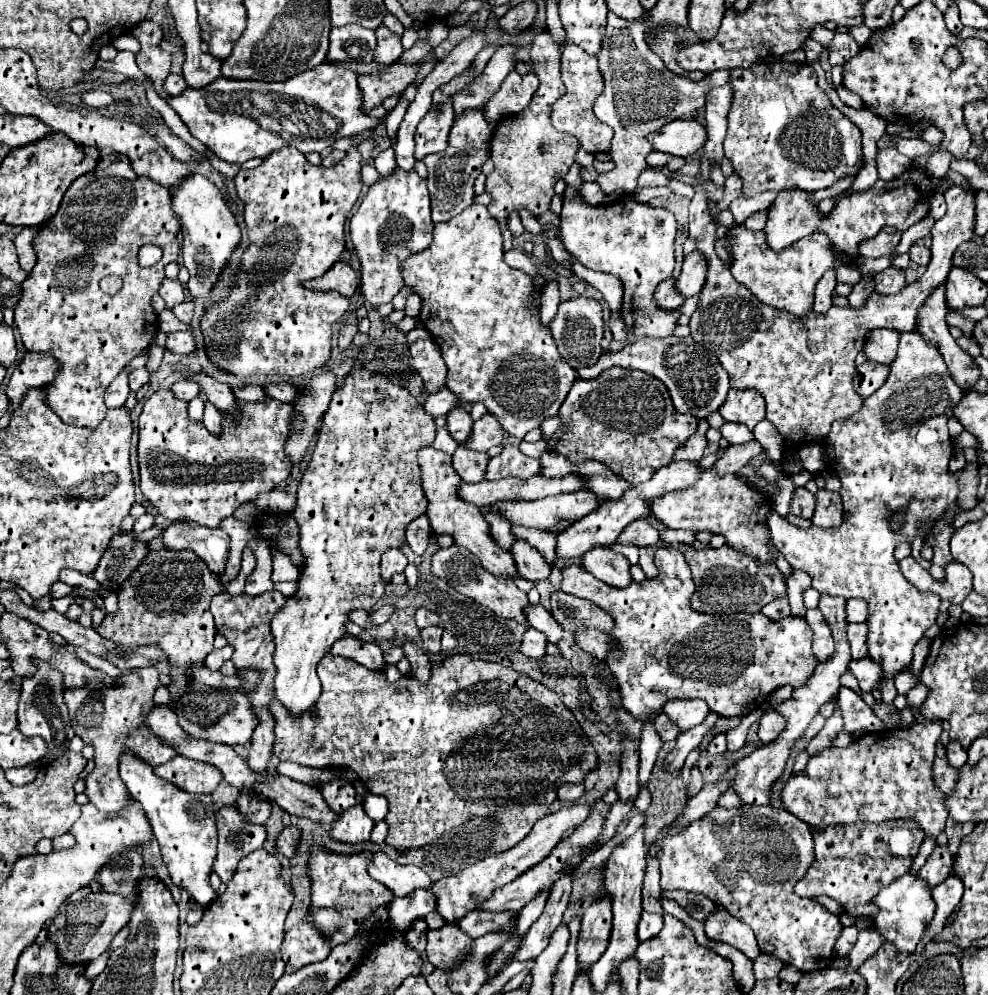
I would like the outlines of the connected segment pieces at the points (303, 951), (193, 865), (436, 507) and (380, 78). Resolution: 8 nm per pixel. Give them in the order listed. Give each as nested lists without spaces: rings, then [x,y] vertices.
[[[306,916],[302,922],[296,922],[284,938],[282,944],[282,960],[294,968],[302,968],[306,964],[320,962],[328,958],[332,950],[332,942],[324,932],[312,924],[310,916]]]
[[[124,752],[124,756],[120,756],[120,776],[130,796],[142,804],[150,820],[172,882],[186,890],[190,898],[208,906],[216,898],[208,876],[216,858],[216,814],[220,806],[212,800],[212,796],[192,796],[192,792],[188,794],[182,788],[160,780],[152,772],[152,766],[144,764],[138,756],[132,756],[132,752]]]
[[[426,446],[426,448],[420,448],[418,462],[420,462],[420,470],[422,470],[422,486],[424,486],[424,492],[428,498],[426,516],[430,520],[430,530],[438,536],[442,536],[442,534],[452,536],[454,544],[468,548],[480,560],[482,568],[492,572],[494,576],[504,576],[504,578],[516,580],[518,578],[516,562],[512,560],[512,554],[508,550],[500,548],[494,542],[494,538],[490,534],[490,524],[482,516],[480,508],[460,500],[458,488],[460,488],[462,480],[460,480],[460,476],[456,476],[456,470],[452,468],[452,456],[442,450],[436,450],[434,446]]]
[[[392,64],[384,70],[376,70],[372,74],[360,74],[358,86],[362,90],[362,112],[370,114],[372,108],[380,106],[388,96],[402,94],[416,78],[416,66]]]

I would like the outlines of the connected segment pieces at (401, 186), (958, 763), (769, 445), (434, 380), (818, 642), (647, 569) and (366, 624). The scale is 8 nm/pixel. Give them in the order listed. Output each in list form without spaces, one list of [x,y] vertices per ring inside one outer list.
[[[398,168],[370,186],[358,212],[350,220],[350,238],[360,258],[360,288],[372,306],[390,302],[404,288],[400,264],[408,256],[422,252],[432,244],[432,230],[434,224],[430,220],[428,188],[414,170],[404,172]]]
[[[950,742],[948,746],[946,746],[946,758],[948,758],[948,762],[950,762],[950,766],[954,766],[954,768],[962,768],[964,764],[966,764],[966,750],[962,748],[962,744],[956,744],[956,742]]]
[[[762,420],[754,428],[754,438],[768,450],[768,454],[772,456],[774,462],[780,460],[780,456],[782,456],[782,436],[778,434],[778,430],[768,420]]]
[[[418,338],[410,344],[410,354],[414,360],[416,372],[422,376],[426,390],[432,394],[436,392],[446,380],[446,364],[442,360],[442,352],[432,338]]]
[[[818,608],[808,610],[808,612],[806,612],[806,620],[808,620],[810,628],[814,630],[812,650],[814,650],[816,658],[818,658],[820,662],[824,662],[824,660],[830,658],[830,654],[832,654],[832,634],[830,634],[830,628],[828,628],[828,624]]]
[[[642,546],[640,548],[640,568],[644,570],[646,578],[654,578],[658,572],[656,572],[656,566],[654,566],[654,552],[656,552],[658,546]]]
[[[354,610],[354,612],[350,612],[350,620],[354,624],[358,624],[360,628],[374,628],[376,626],[376,624],[370,622],[370,614],[366,610]]]

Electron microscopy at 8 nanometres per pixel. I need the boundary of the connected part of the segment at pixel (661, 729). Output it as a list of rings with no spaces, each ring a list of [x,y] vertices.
[[[662,712],[660,716],[656,716],[654,724],[656,724],[656,730],[658,730],[662,742],[676,740],[676,736],[678,736],[678,732],[676,732],[676,724],[672,724],[672,722],[668,720],[668,716],[664,716],[664,712]]]

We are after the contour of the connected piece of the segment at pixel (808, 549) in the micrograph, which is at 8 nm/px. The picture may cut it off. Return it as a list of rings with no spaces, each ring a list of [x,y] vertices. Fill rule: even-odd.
[[[904,332],[898,346],[898,356],[890,364],[890,376],[882,388],[878,388],[856,416],[832,422],[832,430],[826,438],[828,464],[842,482],[840,496],[844,502],[844,522],[838,528],[825,530],[817,526],[796,528],[776,510],[768,514],[768,528],[774,546],[784,554],[792,568],[800,568],[812,576],[812,588],[820,594],[862,598],[868,602],[868,656],[882,664],[886,682],[882,686],[882,702],[894,708],[896,688],[890,676],[904,670],[912,662],[914,644],[922,638],[924,630],[936,622],[940,598],[936,594],[920,596],[918,588],[900,572],[894,550],[898,544],[912,544],[920,536],[920,524],[936,522],[958,496],[958,478],[950,474],[948,462],[952,458],[952,438],[948,434],[948,418],[954,416],[956,404],[964,392],[952,380],[936,344],[928,344],[918,332]],[[904,514],[898,530],[892,528],[892,518]]]

